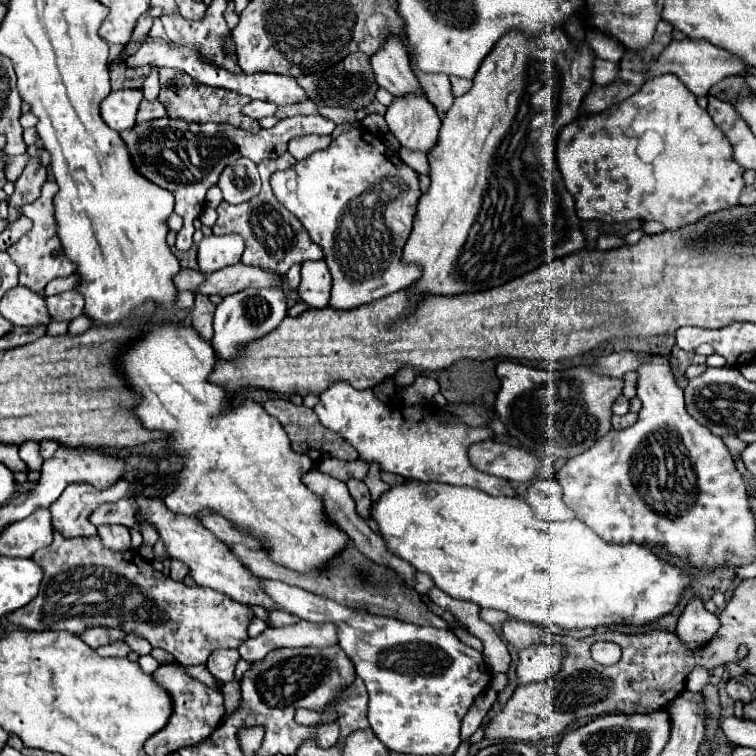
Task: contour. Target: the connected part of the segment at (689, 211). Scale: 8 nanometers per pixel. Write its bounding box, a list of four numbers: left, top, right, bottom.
[558,75,744,231]

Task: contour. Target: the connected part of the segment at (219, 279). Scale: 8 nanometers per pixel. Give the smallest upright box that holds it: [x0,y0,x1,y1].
[194,263,282,295]

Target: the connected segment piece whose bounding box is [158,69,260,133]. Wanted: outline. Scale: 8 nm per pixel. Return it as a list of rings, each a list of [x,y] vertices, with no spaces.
[[[160,69],[160,103],[166,107],[168,115],[172,119],[184,119],[188,123],[230,123],[234,127],[242,127],[250,133],[260,131],[260,125],[256,119],[250,119],[240,113],[244,105],[248,105],[252,99],[246,95],[238,95],[236,91],[220,89],[220,87],[208,87],[202,83],[196,83],[188,73],[178,69]]]

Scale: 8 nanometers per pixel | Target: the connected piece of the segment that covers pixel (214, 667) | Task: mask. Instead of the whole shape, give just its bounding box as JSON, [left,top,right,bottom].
[206,649,240,683]

